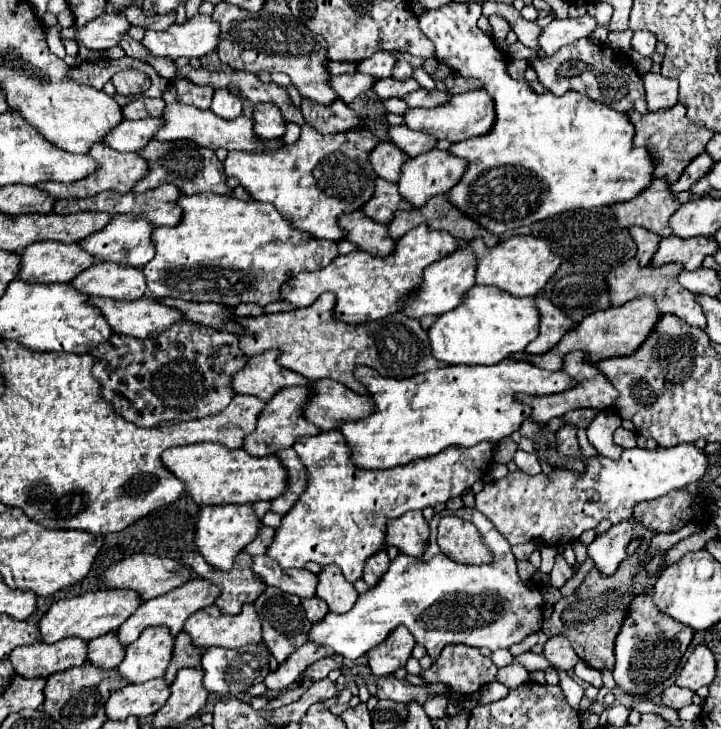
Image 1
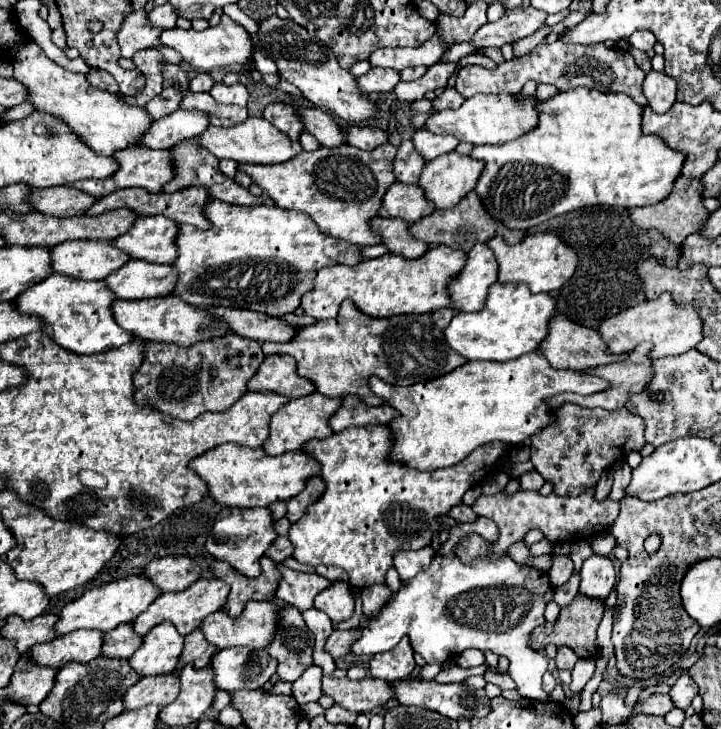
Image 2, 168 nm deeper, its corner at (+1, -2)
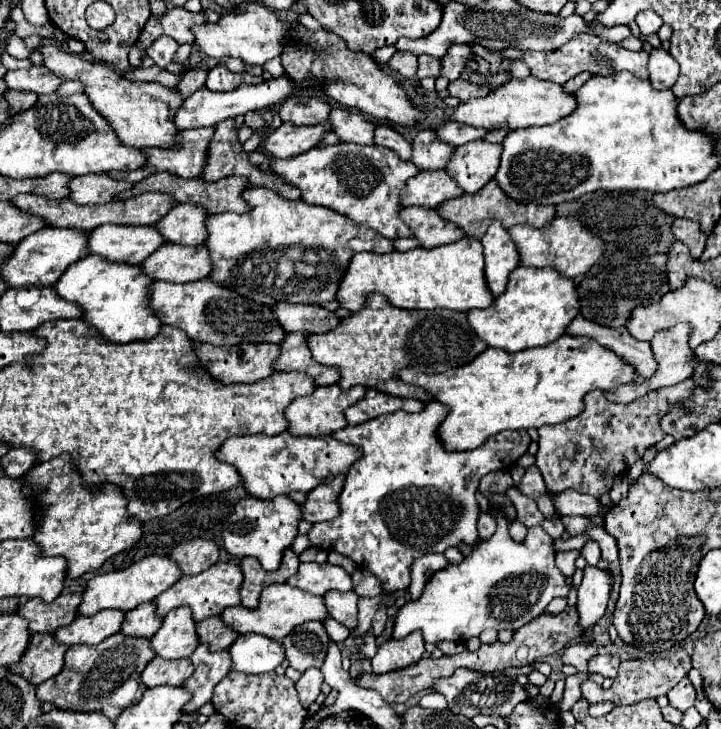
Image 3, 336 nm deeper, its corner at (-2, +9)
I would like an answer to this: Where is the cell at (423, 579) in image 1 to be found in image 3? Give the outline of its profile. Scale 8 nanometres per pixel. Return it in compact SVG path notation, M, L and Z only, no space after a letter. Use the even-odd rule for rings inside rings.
M500 513L496 515L496 533L490 539L478 539L472 545L470 555L466 555L460 563L448 563L444 569L428 577L422 595L416 601L406 601L394 615L394 639L402 639L412 631L422 631L424 641L438 643L438 641L468 641L478 637L484 629L508 629L516 631L534 617L542 615L546 605L554 597L566 597L570 591L568 579L556 569L554 565L554 549L552 537L542 531L542 527L530 527L528 535L522 543L516 543L508 535L508 521Z

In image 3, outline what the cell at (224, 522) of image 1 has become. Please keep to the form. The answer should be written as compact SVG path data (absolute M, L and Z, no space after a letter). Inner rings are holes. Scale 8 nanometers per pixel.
M286 495L268 499L268 501L256 499L256 497L244 497L234 505L234 511L224 523L224 529L222 529L224 549L234 557L246 557L246 555L256 557L266 571L274 571L280 565L282 551L290 547L292 539L296 537L300 519L302 519L300 505Z

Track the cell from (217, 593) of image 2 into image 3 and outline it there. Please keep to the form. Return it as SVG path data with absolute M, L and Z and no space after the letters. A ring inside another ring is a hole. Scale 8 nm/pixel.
M220 561L220 563L212 565L210 569L206 569L204 573L198 573L194 577L180 577L180 581L176 581L170 589L166 589L164 593L160 593L156 597L156 615L164 617L170 609L176 609L182 605L192 609L194 621L202 621L206 617L220 615L222 609L232 607L232 605L240 605L238 589L242 585L242 579L244 577L242 577L240 567L230 561Z

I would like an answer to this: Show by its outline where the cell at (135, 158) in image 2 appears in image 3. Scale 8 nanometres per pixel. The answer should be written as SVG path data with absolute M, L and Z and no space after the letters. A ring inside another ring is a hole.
M214 127L180 131L176 135L176 145L172 149L162 149L162 147L142 149L146 155L146 165L142 165L132 173L126 173L126 181L136 183L158 171L166 171L184 179L198 177L206 163L206 149L208 141L212 139L212 133Z

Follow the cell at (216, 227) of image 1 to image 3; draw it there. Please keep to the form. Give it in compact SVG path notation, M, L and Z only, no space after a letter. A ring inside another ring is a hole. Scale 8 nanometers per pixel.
M264 187L242 191L242 199L252 207L248 213L220 213L206 219L206 249L210 253L212 271L208 275L216 285L238 291L256 303L324 303L336 295L342 269L348 267L352 253L394 251L392 241L380 233L356 225L348 217L332 213L332 209L308 205L304 201L288 201Z

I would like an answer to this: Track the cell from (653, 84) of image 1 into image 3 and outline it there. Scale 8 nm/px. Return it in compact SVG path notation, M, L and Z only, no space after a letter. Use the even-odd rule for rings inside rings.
M652 49L650 51L650 63L648 63L650 83L656 91L660 89L672 89L672 85L678 79L678 65L674 57L664 49Z

